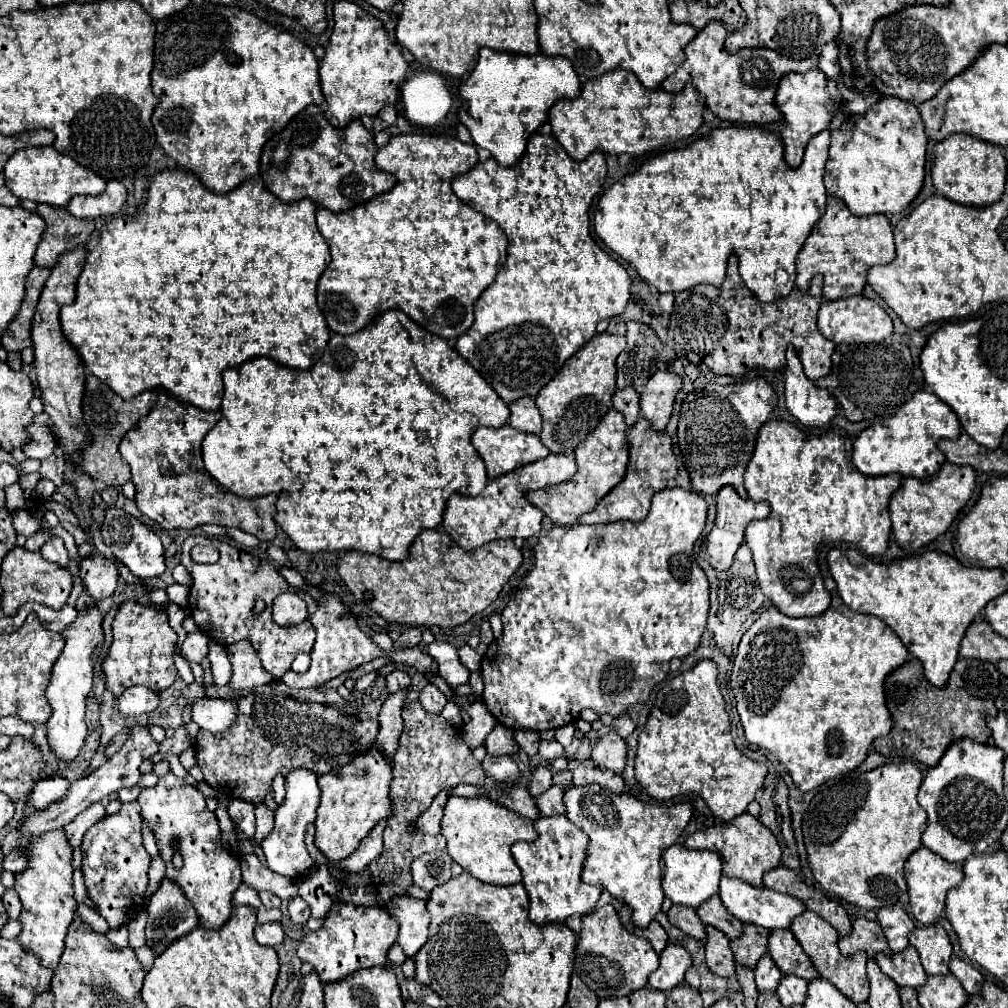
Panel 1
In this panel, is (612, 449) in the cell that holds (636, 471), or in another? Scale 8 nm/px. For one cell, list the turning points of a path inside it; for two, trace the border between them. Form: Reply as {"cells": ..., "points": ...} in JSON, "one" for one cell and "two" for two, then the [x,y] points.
{"cells":"two","points":[[595,508],[601,501],[601,498],[606,496],[614,487],[617,487],[619,482],[625,477],[629,461],[628,440],[626,437],[628,429]]}

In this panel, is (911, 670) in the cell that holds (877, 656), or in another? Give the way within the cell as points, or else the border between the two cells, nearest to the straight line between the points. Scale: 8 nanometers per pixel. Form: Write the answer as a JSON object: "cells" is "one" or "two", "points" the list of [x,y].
{"cells":"two","points":[[892,721],[886,705],[884,681],[893,670],[904,664],[909,659],[909,656]]}

